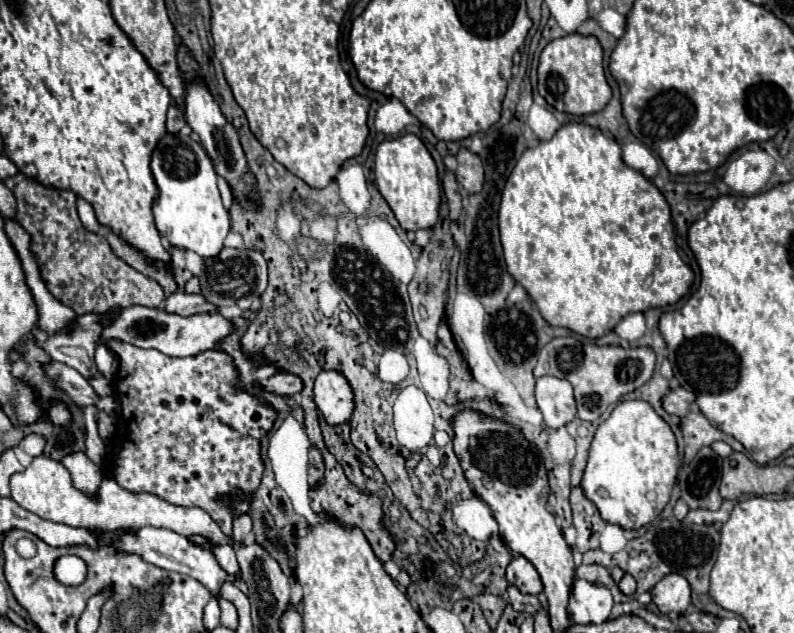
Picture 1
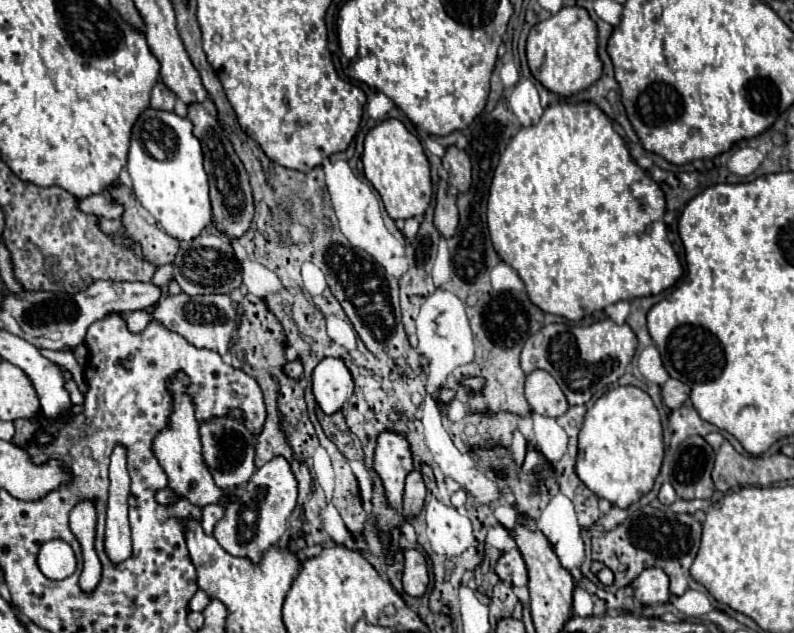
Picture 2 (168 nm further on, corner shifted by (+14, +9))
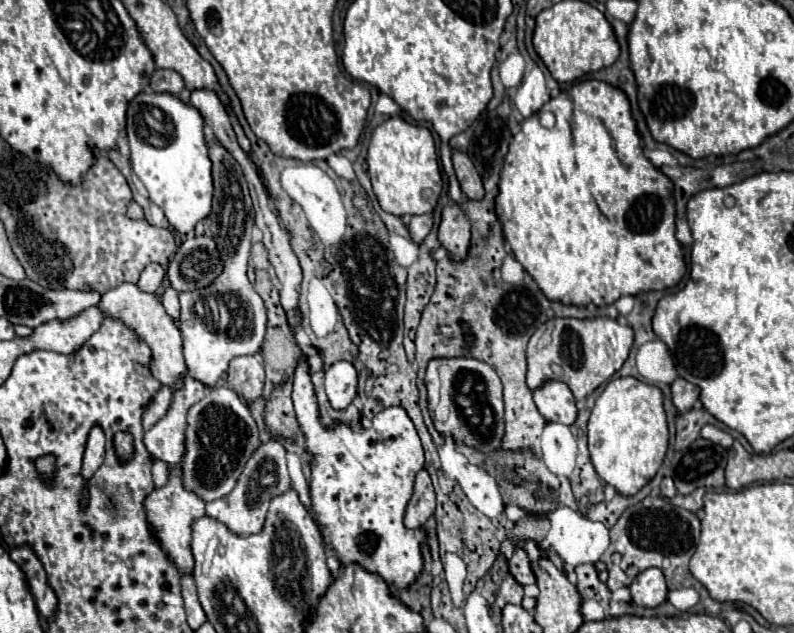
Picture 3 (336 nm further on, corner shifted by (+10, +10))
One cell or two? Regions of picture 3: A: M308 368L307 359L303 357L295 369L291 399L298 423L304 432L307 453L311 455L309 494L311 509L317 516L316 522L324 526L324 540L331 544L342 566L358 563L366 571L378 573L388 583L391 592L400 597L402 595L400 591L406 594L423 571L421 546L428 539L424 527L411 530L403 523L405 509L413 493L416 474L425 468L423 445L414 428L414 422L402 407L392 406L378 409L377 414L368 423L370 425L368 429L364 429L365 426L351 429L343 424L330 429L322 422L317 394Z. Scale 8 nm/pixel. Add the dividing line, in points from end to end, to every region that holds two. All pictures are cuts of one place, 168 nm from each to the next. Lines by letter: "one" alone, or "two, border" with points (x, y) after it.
A: one

